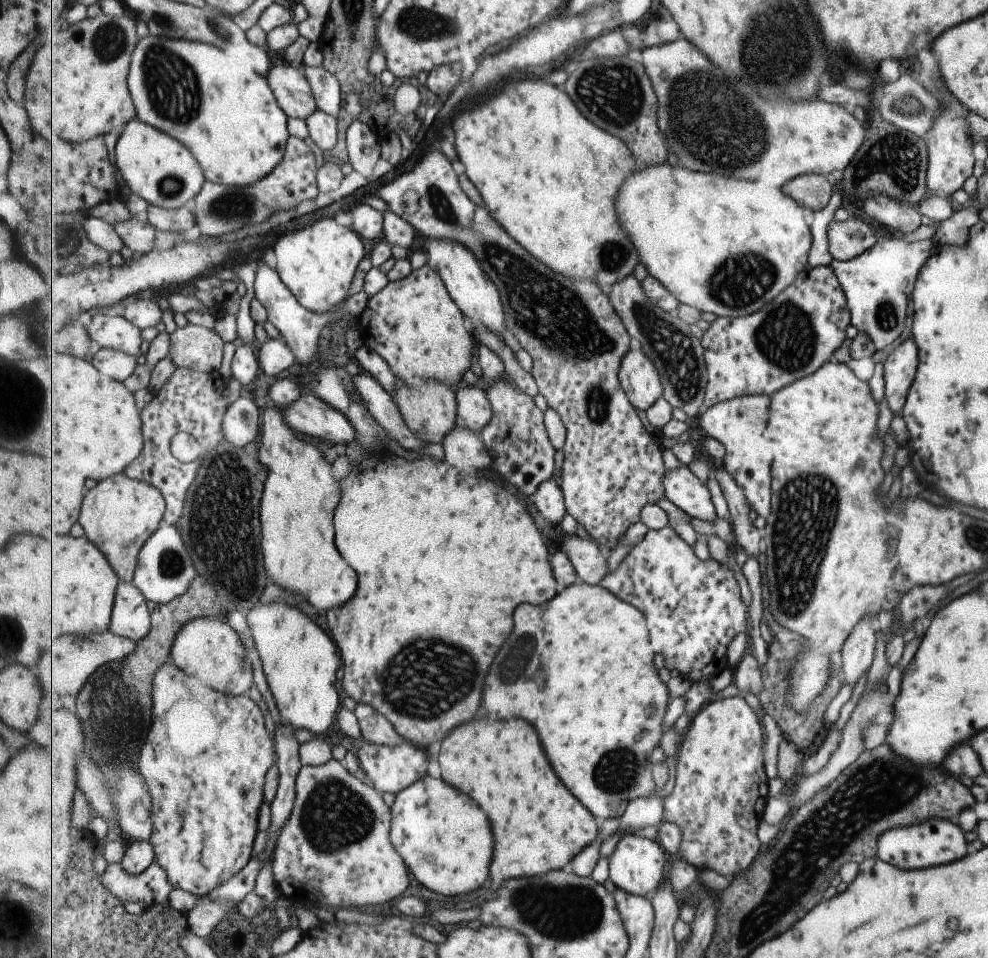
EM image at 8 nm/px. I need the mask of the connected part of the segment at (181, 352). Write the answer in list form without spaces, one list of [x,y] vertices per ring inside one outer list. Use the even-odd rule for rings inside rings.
[[[187,324],[171,334],[168,357],[177,368],[217,373],[223,364],[223,338],[205,326]]]

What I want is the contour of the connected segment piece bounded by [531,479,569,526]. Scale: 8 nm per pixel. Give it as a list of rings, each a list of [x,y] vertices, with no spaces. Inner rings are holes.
[[[554,479],[542,482],[531,500],[539,512],[555,526],[569,511],[565,502],[564,490],[561,490],[560,485]]]

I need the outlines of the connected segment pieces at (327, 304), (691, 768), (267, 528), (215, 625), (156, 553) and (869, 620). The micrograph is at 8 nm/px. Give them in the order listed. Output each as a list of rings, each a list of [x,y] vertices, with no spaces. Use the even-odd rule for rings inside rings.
[[[321,217],[304,228],[289,232],[278,238],[275,255],[279,276],[299,299],[299,302],[313,312],[327,312],[349,294],[349,284],[355,278],[357,266],[367,256],[367,244],[363,242],[363,236],[352,227],[346,228],[337,224],[337,220],[333,217]]]
[[[741,694],[735,697],[709,702],[693,716],[689,724],[688,732],[676,754],[676,760],[672,766],[671,786],[668,791],[664,793],[665,795],[667,794],[667,798],[664,799],[664,809],[666,814],[665,820],[680,824],[684,834],[680,852],[683,858],[685,858],[695,870],[703,870],[703,867],[696,866],[705,864],[707,866],[705,870],[713,869],[721,875],[729,876],[729,874],[731,874],[735,877],[737,873],[747,870],[753,862],[755,862],[759,852],[765,847],[759,842],[759,836],[757,836],[757,828],[759,828],[759,822],[761,822],[761,818],[763,818],[763,812],[765,812],[765,806],[767,806],[767,800],[769,800],[769,784],[767,784],[769,778],[767,778],[767,774],[765,774],[765,758],[763,758],[763,752],[761,752],[761,740],[763,740],[763,726],[761,726],[761,722],[755,718],[751,706],[747,704],[747,700],[745,700]]]
[[[266,408],[262,416],[261,462],[269,468],[269,490],[265,490],[265,502],[261,502],[263,520],[263,548],[269,578],[279,586],[293,590],[319,610],[331,610],[345,604],[357,590],[357,572],[343,560],[337,550],[336,523],[333,524],[335,508],[341,502],[341,482],[333,476],[333,464],[311,442],[299,438],[287,424],[282,410]]]
[[[199,617],[189,621],[175,640],[171,658],[187,674],[201,678],[206,685],[222,693],[246,694],[253,682],[253,662],[239,632],[229,622],[219,622],[219,617]]]
[[[163,523],[141,549],[133,584],[141,590],[147,600],[151,600],[157,606],[166,605],[187,593],[197,575],[181,530],[175,525]]]
[[[866,615],[856,626],[855,632],[849,636],[847,644],[841,648],[839,658],[842,670],[841,685],[847,684],[849,688],[853,689],[853,686],[857,684],[857,680],[869,668],[876,643],[875,631],[875,617]]]

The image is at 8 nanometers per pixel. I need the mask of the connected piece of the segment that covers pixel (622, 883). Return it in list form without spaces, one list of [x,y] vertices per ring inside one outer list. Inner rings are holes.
[[[633,833],[625,835],[609,856],[609,876],[615,886],[625,889],[634,895],[647,896],[661,884],[665,876],[665,864],[669,860],[669,854],[659,840],[645,838],[645,835]]]

